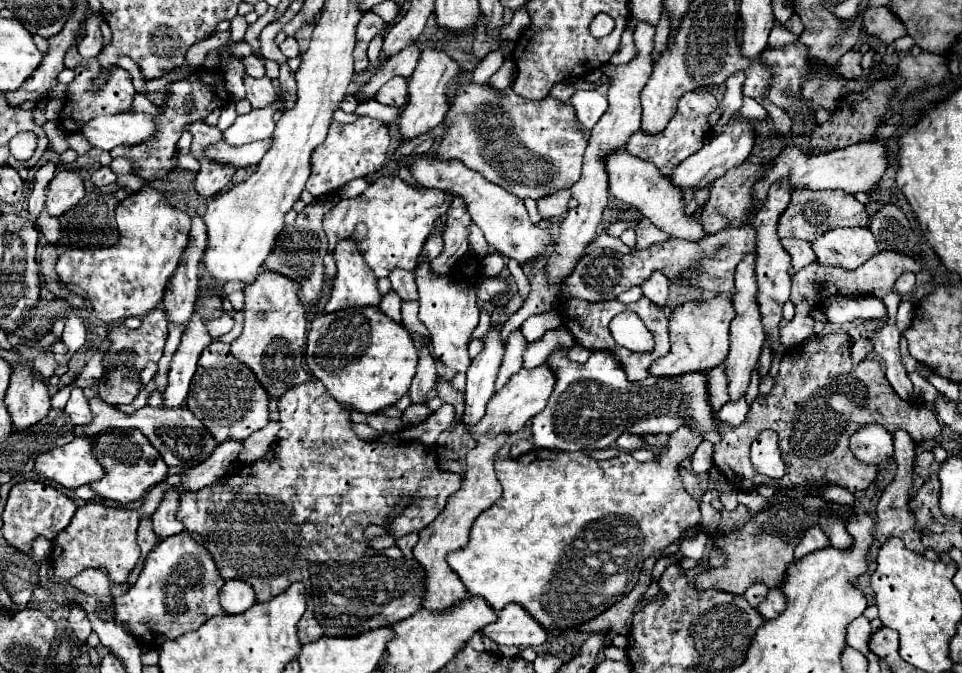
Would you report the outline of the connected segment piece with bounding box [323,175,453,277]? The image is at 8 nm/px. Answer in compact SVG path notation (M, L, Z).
M387 175L371 183L361 195L349 199L339 197L331 211L323 217L323 231L329 239L329 251L333 251L339 239L351 239L357 223L367 225L367 237L357 241L359 251L363 253L367 265L375 271L377 277L389 277L393 269L413 271L421 255L425 239L433 233L433 223L447 213L453 195L449 191L411 187L401 177Z

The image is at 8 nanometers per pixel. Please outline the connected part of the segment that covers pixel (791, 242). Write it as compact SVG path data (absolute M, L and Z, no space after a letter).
M784 238L781 239L781 245L785 247L785 251L791 257L790 275L794 275L795 271L803 269L807 263L815 261L815 253L811 251L811 243L807 243L807 241L799 241L799 239L795 238Z

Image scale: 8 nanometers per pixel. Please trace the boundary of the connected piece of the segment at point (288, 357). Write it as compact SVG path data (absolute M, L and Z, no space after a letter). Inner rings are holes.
M265 269L259 279L245 289L245 327L237 341L231 343L231 353L251 367L257 379L267 387L271 397L281 397L291 387L315 381L305 365L305 339L307 339L307 319L303 303L299 301L299 283Z

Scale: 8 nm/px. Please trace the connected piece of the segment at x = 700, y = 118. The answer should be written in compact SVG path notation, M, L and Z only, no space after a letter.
M691 91L687 95L683 95L679 99L677 105L677 113L671 117L671 121L667 123L667 127L655 135L645 133L643 129L639 129L635 135L631 135L626 144L626 150L645 161L651 161L663 175L669 175L683 159L687 159L689 155L693 155L695 151L699 151L705 145L705 139L711 131L711 123L709 123L709 115L717 109L717 99L707 93L707 91Z

